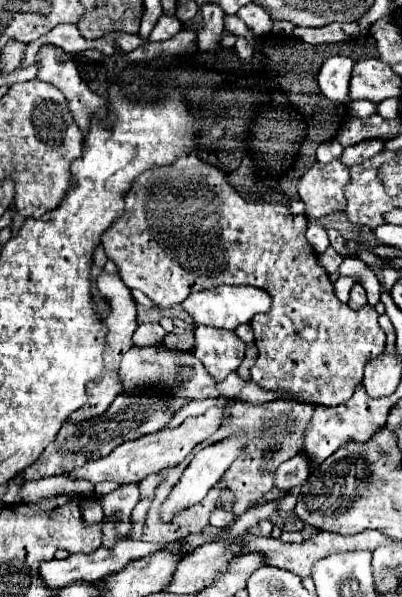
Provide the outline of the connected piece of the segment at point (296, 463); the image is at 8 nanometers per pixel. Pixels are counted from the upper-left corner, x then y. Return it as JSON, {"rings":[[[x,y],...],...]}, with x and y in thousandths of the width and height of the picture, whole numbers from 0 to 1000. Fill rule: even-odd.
{"rings":[[[736,760],[731,767],[721,767],[716,774],[706,774],[701,781],[692,781],[687,787],[687,817],[701,824],[716,824],[731,814],[746,814],[766,794],[776,787],[771,767],[761,767],[761,760]]]}

